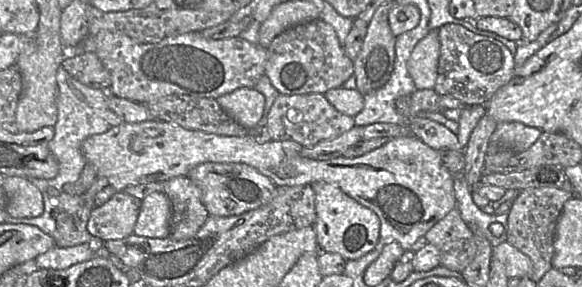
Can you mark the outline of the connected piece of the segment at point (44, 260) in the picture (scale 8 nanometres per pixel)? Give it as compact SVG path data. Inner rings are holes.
M87 243L50 249L44 254L38 255L34 261L39 269L66 269L72 265L86 262L93 258L109 258L109 252L105 247L92 249Z

